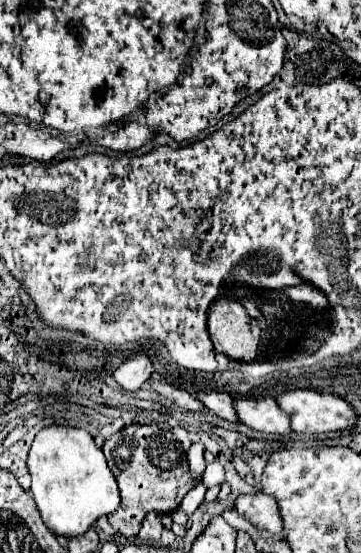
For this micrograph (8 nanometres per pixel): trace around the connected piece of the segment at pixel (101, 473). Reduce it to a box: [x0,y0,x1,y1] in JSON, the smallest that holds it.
[27,425,119,537]

